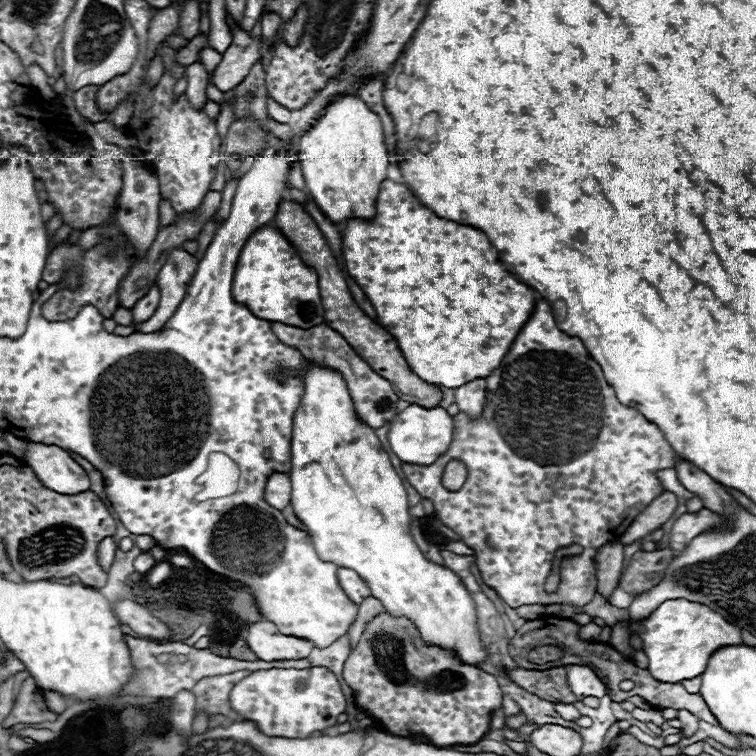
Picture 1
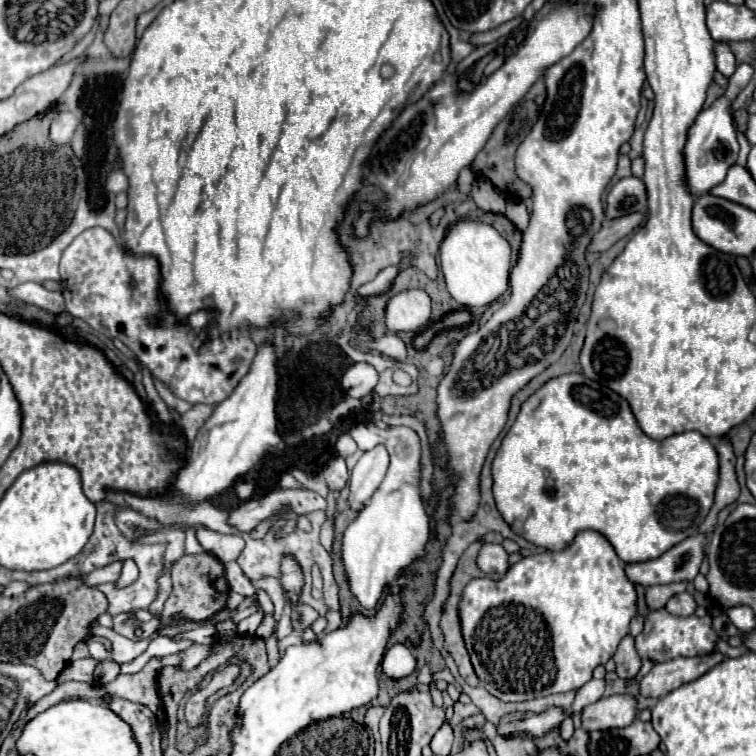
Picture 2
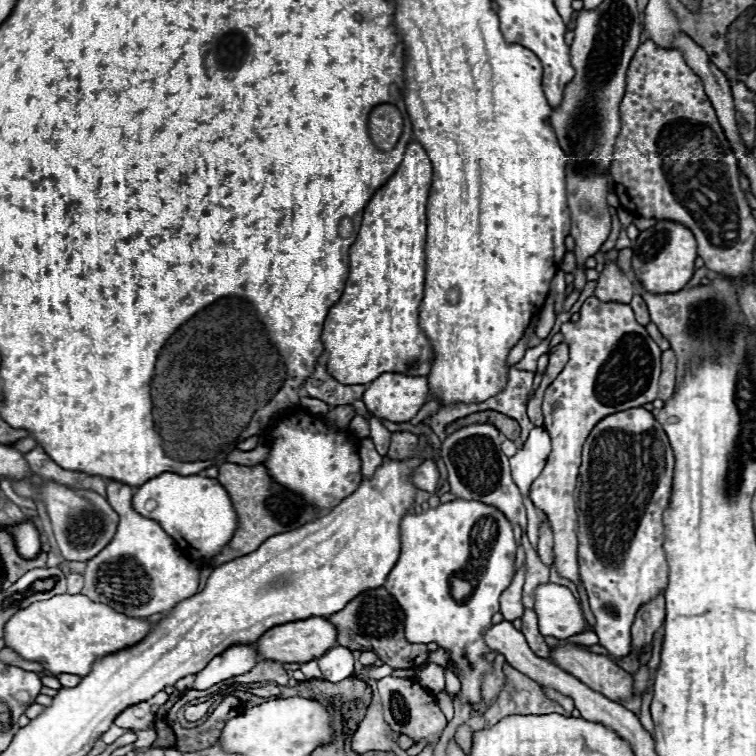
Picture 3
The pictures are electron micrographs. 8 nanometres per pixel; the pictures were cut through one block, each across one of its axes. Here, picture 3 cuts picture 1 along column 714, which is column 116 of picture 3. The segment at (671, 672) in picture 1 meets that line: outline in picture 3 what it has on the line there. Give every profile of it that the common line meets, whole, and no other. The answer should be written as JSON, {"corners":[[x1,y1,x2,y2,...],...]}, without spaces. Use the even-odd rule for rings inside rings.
{"corners":[[58,594,48,600,40,600,30,604,28,608,18,610,10,620,4,624,4,646,12,648,16,654,20,654,28,662,40,662,46,670,52,674,78,674,86,676,90,672,90,666,96,658,102,658,106,654,118,652,126,646,132,646,146,638,146,634,152,630,154,624,148,624,144,618,130,618,126,614,120,614,112,610,106,604,98,604,88,600,84,594]]}

